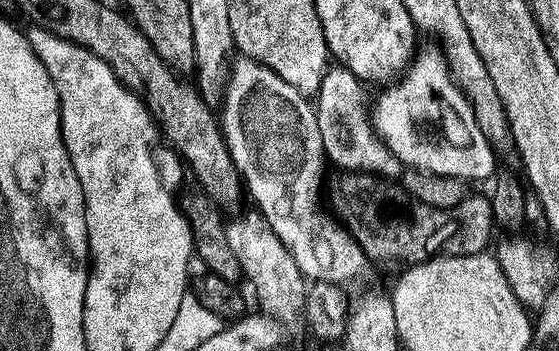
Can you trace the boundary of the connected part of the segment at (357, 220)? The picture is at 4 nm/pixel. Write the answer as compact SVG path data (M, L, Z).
M345 171L341 177L341 183L333 187L333 205L341 211L340 218L349 234L374 264L423 263L444 252L445 243L453 243L452 254L480 255L488 248L485 246L489 238L490 243L494 238L492 205L484 194L469 193L462 203L451 209L435 209L431 205L411 202L405 188L392 178L361 171Z

